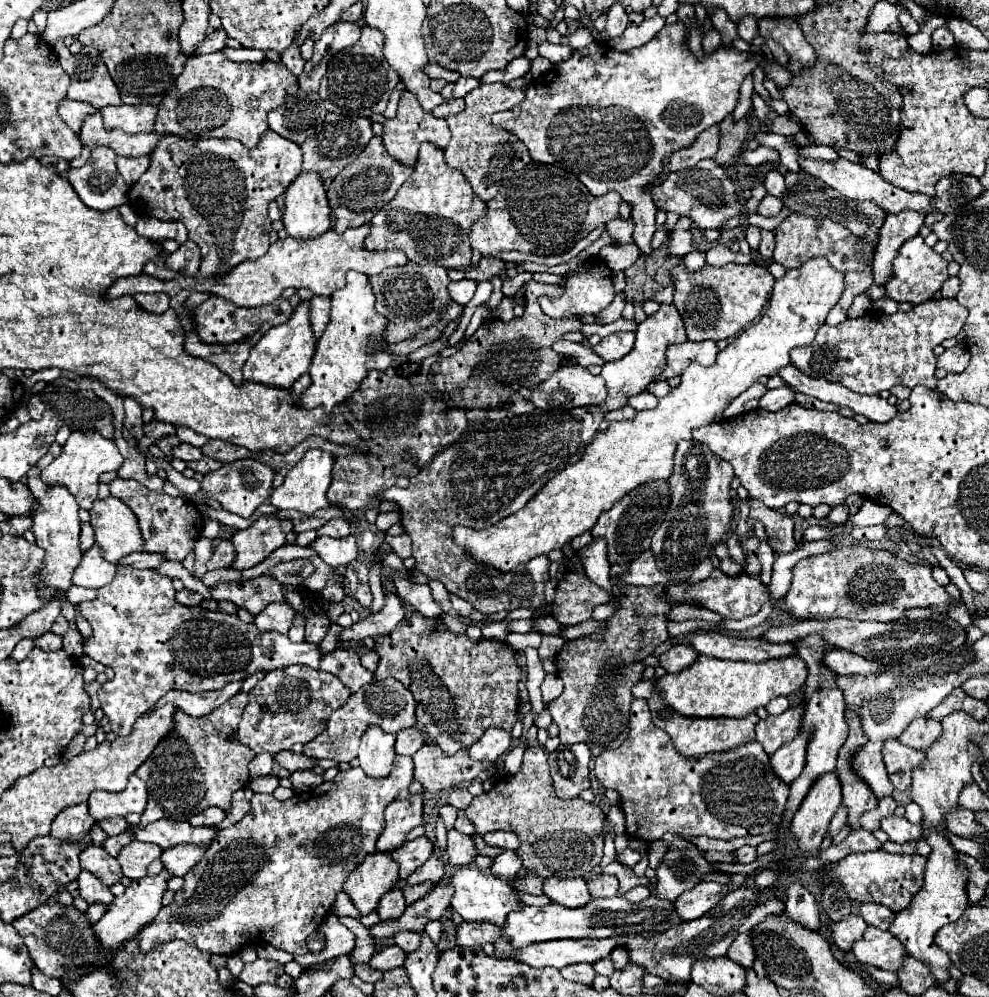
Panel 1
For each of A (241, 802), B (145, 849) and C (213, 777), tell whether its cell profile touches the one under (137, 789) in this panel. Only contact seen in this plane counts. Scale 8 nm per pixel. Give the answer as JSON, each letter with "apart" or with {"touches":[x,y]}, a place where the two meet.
{"A":"apart","B":"apart","C":{"touches":[146,788]}}

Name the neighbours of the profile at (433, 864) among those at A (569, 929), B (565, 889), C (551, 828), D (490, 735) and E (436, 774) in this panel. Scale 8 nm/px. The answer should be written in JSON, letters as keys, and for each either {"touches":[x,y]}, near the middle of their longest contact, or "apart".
{"A":"apart","B":"apart","C":"apart","D":"apart","E":"apart"}

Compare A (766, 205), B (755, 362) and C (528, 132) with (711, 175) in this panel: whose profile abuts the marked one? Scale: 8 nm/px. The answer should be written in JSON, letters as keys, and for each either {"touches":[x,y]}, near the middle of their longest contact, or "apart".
{"A":"apart","B":"apart","C":{"touches":[653,200]}}

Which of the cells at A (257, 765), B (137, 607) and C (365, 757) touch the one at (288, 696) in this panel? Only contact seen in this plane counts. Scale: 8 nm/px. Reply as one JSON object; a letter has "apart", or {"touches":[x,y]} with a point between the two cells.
{"A":{"touches":[265,752]},"B":{"touches":[294,664]},"C":"apart"}

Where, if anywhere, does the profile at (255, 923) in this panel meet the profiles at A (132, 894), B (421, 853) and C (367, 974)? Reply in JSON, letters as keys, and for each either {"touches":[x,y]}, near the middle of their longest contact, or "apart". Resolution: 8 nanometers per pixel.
{"A":{"touches":[150,921]},"B":"apart","C":"apart"}

